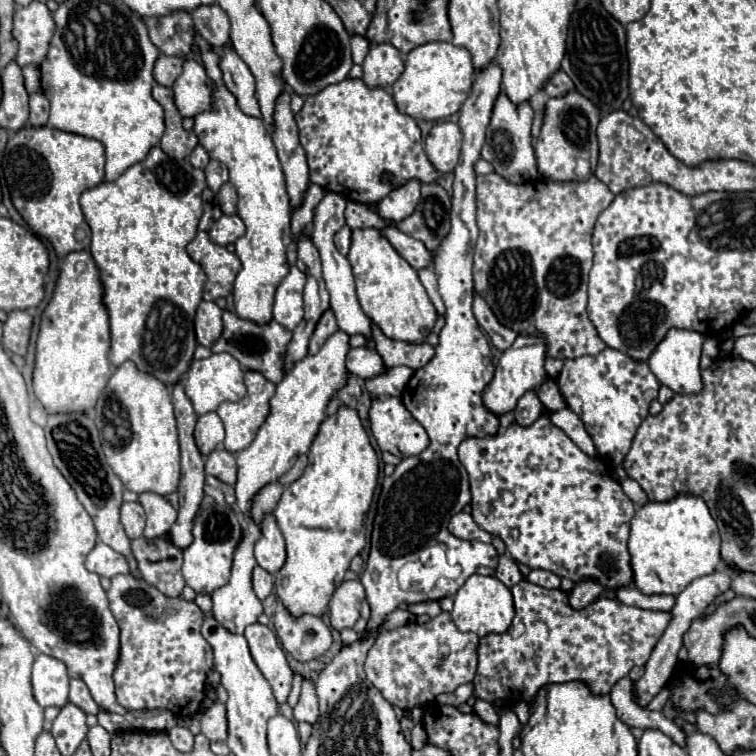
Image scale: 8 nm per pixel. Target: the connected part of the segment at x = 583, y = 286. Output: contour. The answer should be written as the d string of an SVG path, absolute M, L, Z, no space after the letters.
M487 174L487 176L477 176L477 226L479 226L479 238L475 246L475 264L473 264L473 280L475 280L475 292L489 304L491 312L497 316L497 320L511 328L513 332L521 336L539 336L547 344L547 358L579 358L585 354L599 354L607 346L605 342L597 336L597 330L593 328L589 316L587 316L587 274L593 264L593 250L591 250L591 234L593 226L599 218L599 214L613 202L613 194L601 180L591 176L587 182L581 184L549 184L545 180L535 180L527 184L509 184L505 178L497 174Z

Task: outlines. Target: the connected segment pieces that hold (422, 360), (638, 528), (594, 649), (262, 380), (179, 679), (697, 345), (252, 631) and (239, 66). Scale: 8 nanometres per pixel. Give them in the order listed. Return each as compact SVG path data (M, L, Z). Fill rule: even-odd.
M373 324L373 336L375 336L375 348L387 368L403 364L409 366L411 370L419 370L435 356L435 348L429 344L415 346L415 344L397 344L395 340L385 340L385 336L381 336L381 330L375 324Z
M677 496L671 502L647 502L631 520L629 554L633 584L647 596L677 596L695 578L713 574L721 562L719 532L707 504L699 496Z
M527 580L511 588L515 598L512 626L525 624L525 632L513 638L509 630L501 636L485 636L477 648L479 664L473 678L475 692L467 704L485 700L489 704L501 700L503 708L513 708L519 702L533 704L543 686L563 682L583 682L591 694L609 694L613 684L629 674L633 666L643 666L657 640L673 618L671 612L643 610L627 606L611 598L597 598L589 606L575 610L569 604L569 594L561 588L549 590Z
M245 372L247 394L239 402L223 402L217 410L225 424L223 446L231 454L247 448L261 428L265 416L269 414L269 400L275 392L275 384L269 382L261 372Z
M131 574L113 576L107 598L111 604L111 612L121 628L121 654L113 674L119 704L129 712L145 708L163 708L171 710L177 718L193 716L205 698L207 674L213 670L211 648L199 632L201 622L205 618L203 610L195 602L183 598L169 598L155 586L147 584L143 578L135 578Z
M673 330L665 340L657 346L657 352L647 360L651 372L657 376L657 380L671 388L675 394L697 394L703 388L701 378L701 344L703 336L699 332L681 332Z
M251 624L245 628L245 638L249 642L251 656L265 680L271 684L277 702L285 702L291 690L293 670L287 664L285 652L277 642L275 632L263 624Z
M225 46L219 68L223 72L225 86L235 96L241 112L253 118L261 118L259 102L255 98L255 76L251 74L249 66L237 56L237 52Z

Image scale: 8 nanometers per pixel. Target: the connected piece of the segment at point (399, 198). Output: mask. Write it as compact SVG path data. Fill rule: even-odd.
M411 180L409 184L385 196L385 200L377 204L377 214L389 222L401 222L413 214L419 198L421 198L421 184L417 180Z

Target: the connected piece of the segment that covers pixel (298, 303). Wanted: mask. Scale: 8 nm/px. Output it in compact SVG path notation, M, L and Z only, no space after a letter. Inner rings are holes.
M291 266L289 274L277 286L273 320L287 330L295 330L295 326L303 320L303 286L305 274L297 266Z

